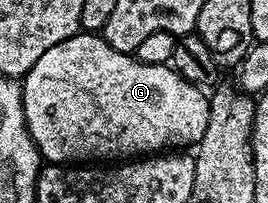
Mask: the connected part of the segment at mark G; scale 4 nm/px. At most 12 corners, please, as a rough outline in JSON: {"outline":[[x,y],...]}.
{"outline":[[75,33],[22,78],[45,162],[116,163],[206,135],[171,64]]}

